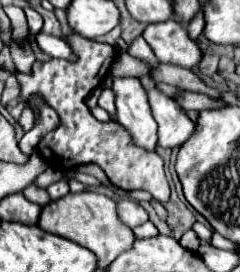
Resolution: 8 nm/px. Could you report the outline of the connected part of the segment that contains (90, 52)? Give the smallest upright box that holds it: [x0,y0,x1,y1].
[18,33,170,200]

